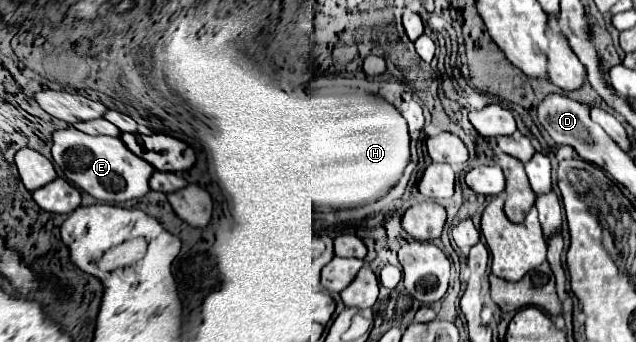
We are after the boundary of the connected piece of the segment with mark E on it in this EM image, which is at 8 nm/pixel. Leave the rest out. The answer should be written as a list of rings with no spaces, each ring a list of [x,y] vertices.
[[[73,127],[57,129],[53,133],[51,161],[59,177],[99,201],[129,201],[145,195],[149,191],[147,179],[151,177],[151,171],[155,171],[147,161],[133,155],[119,137],[83,135]]]

